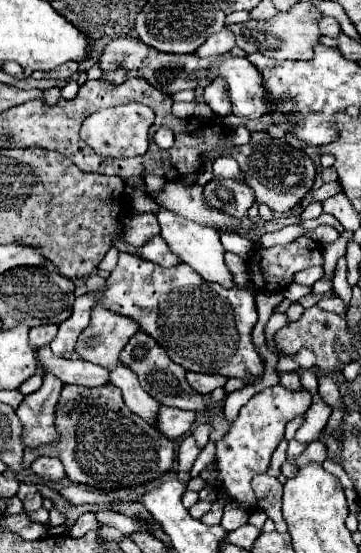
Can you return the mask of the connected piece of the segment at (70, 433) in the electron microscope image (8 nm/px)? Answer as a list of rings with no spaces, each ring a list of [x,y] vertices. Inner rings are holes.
[[[111,383],[93,389],[65,385],[57,403],[55,425],[61,441],[39,449],[25,447],[25,469],[29,469],[37,457],[59,457],[69,481],[107,491],[145,485],[173,469],[175,443],[155,427],[143,423],[141,417],[135,417],[123,403],[121,389]],[[67,403],[75,407],[67,411]]]

